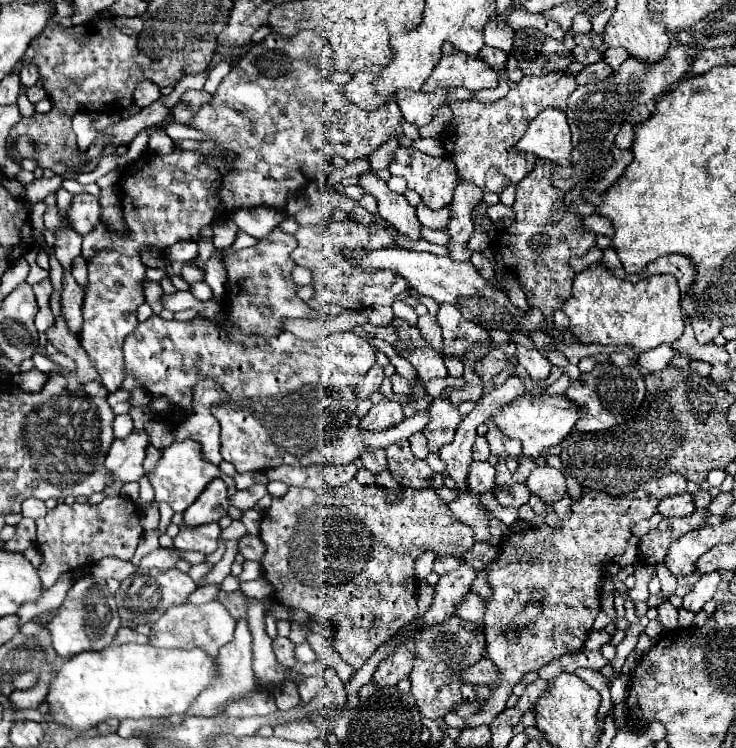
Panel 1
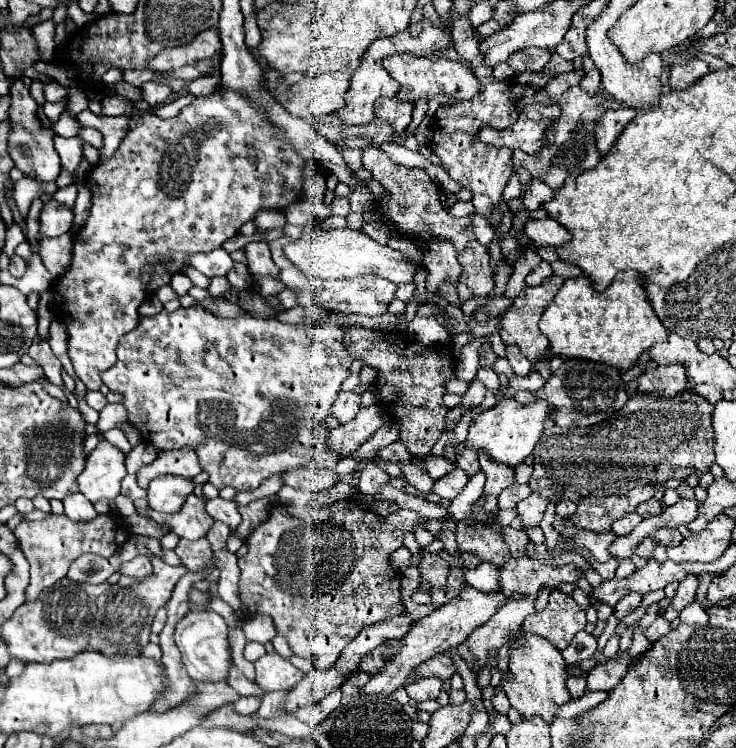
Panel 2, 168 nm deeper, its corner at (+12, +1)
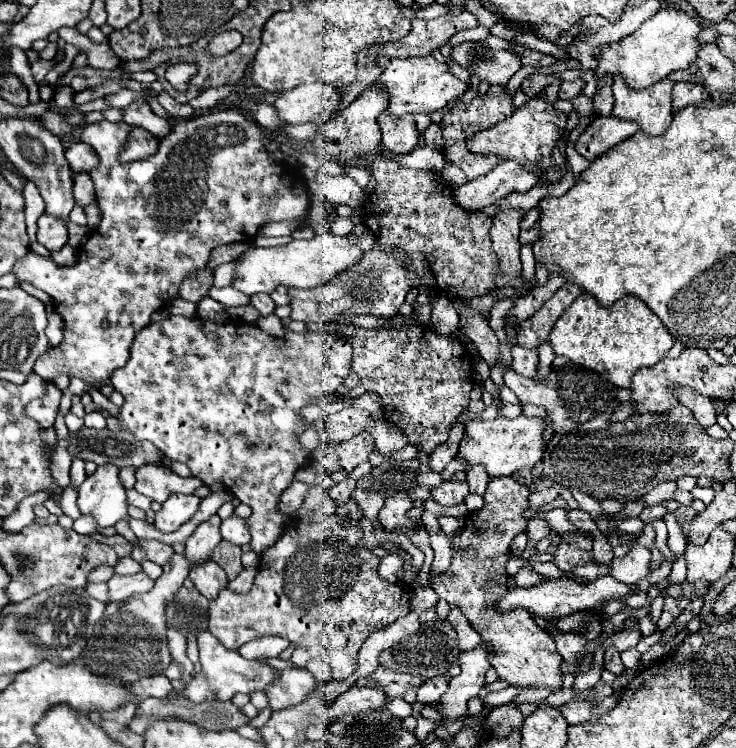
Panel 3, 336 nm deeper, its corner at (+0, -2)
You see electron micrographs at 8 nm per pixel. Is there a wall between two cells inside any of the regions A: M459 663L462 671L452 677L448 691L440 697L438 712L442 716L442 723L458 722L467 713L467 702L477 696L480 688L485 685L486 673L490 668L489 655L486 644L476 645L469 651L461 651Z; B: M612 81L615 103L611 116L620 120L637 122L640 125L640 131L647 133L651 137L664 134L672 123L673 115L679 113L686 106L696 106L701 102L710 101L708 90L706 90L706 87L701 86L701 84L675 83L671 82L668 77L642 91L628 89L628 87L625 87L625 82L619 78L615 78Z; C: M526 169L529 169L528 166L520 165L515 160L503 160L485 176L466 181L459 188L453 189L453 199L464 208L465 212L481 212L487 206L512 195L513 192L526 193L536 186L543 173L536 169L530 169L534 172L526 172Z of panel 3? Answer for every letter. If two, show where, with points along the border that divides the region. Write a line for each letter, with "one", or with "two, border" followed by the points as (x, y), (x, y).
A: one
B: two, border (674, 82), (671, 90), (671, 112), (673, 114)
C: one

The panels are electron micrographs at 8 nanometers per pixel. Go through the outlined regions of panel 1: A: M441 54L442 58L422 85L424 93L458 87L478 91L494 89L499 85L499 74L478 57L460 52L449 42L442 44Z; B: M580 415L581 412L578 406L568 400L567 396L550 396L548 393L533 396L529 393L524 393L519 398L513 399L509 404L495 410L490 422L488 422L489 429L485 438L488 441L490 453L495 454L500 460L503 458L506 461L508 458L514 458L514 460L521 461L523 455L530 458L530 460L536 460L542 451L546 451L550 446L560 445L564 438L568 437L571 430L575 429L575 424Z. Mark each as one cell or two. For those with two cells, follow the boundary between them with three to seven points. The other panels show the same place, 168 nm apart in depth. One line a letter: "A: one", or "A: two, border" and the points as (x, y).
A: one
B: two, border (490, 422), (507, 437), (518, 440), (523, 454)

